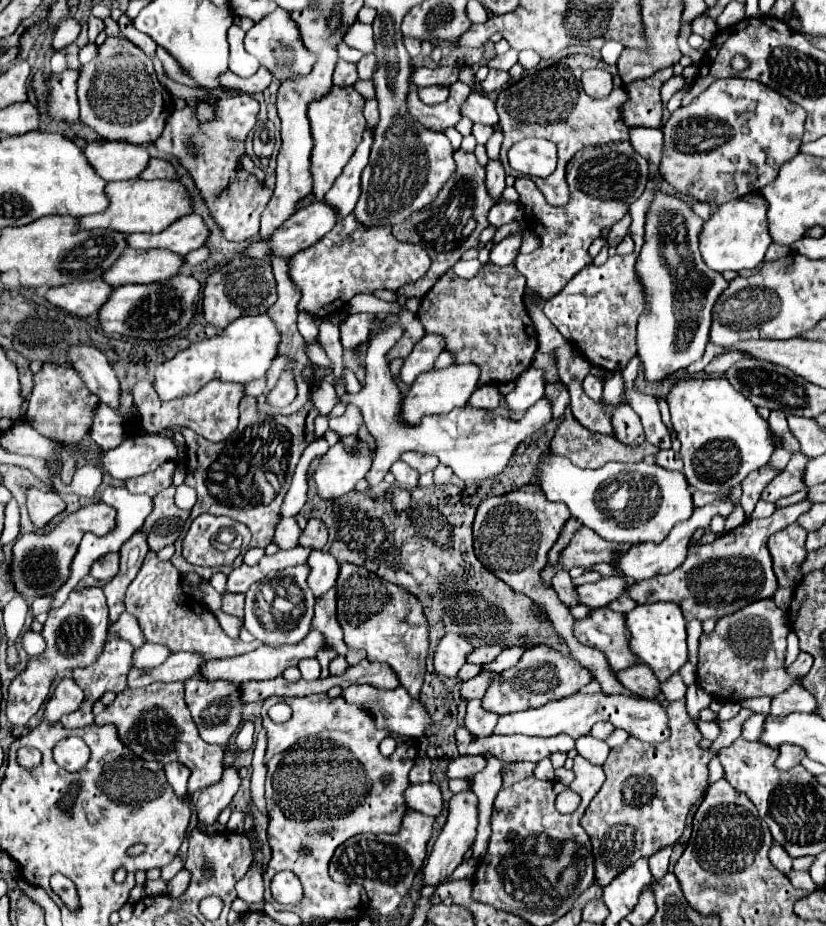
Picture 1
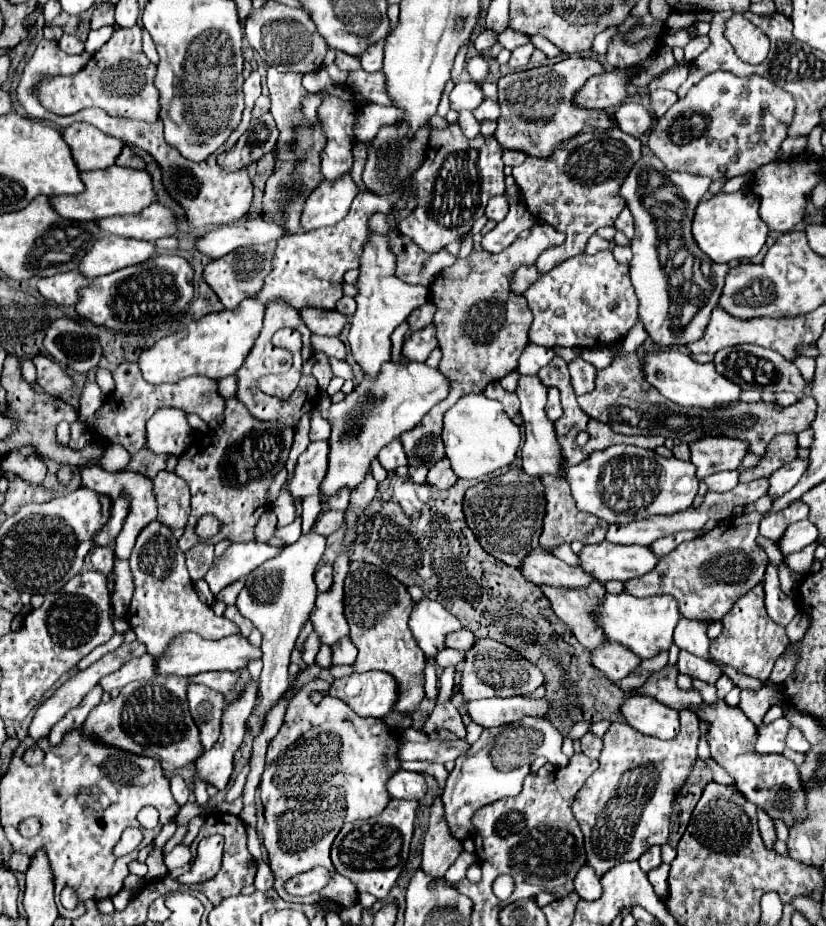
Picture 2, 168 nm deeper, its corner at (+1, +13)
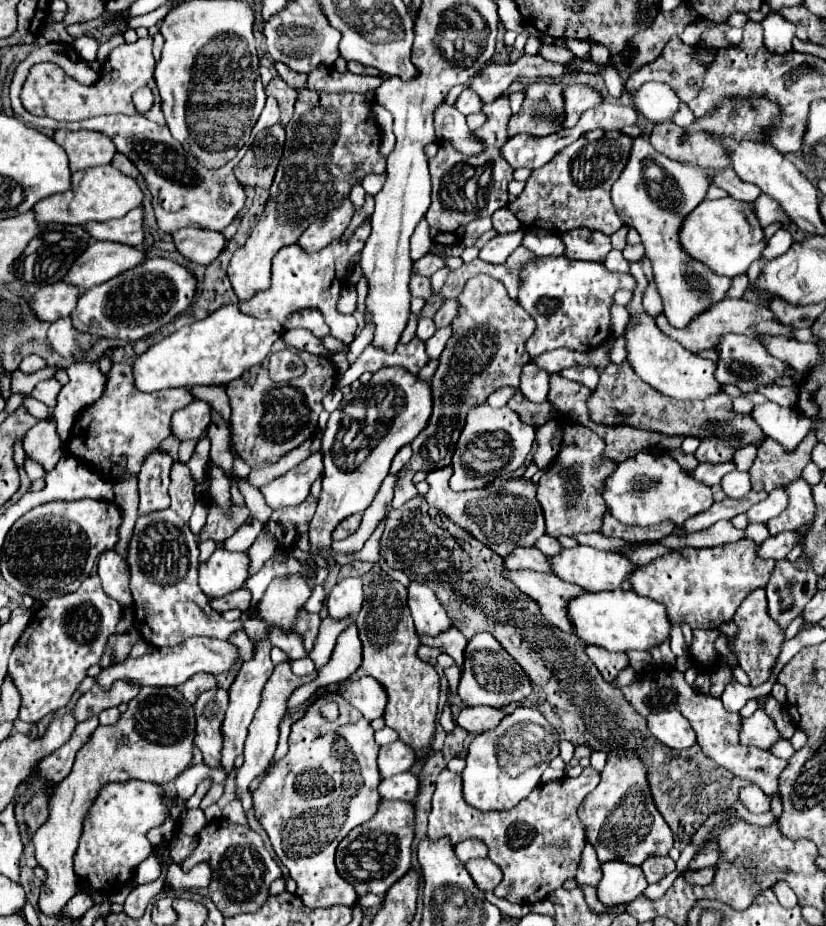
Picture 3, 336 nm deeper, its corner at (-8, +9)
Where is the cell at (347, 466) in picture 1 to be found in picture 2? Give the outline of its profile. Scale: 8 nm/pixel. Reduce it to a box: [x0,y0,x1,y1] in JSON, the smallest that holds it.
[289,442,329,498]

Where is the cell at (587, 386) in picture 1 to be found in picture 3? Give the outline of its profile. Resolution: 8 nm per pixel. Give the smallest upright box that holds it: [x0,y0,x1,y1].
[558,366,598,390]

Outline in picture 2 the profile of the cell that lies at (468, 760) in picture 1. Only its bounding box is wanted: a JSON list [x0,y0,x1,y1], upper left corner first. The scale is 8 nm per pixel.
[399,728,469,764]

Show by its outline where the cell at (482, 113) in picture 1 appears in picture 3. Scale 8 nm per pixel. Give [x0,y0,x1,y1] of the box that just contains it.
[454,88,482,116]

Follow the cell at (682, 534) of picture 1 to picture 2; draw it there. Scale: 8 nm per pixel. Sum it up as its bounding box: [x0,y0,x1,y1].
[579,544,659,584]

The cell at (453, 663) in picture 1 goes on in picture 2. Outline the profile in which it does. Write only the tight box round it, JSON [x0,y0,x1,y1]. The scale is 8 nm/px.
[409,600,463,658]

